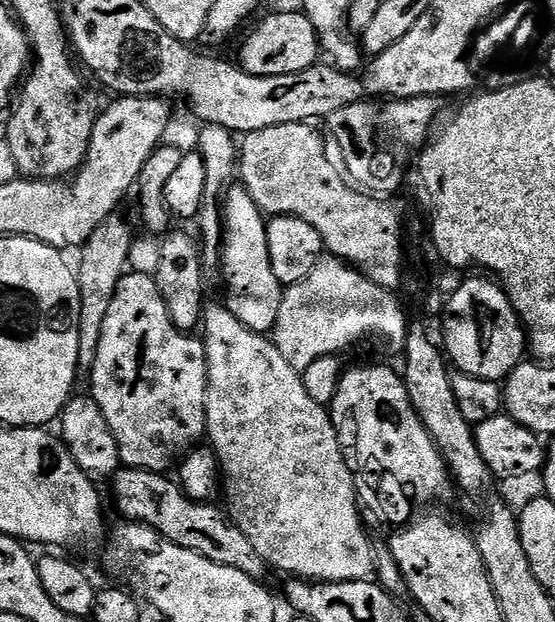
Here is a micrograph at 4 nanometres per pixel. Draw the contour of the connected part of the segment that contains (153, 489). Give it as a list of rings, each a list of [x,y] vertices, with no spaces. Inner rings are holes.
[[[121,467],[116,470],[110,481],[112,497],[116,500],[117,509],[128,521],[138,521],[148,525],[154,531],[161,533],[167,541],[173,541],[178,547],[186,547],[214,563],[222,563],[222,567],[234,567],[246,575],[264,579],[264,576],[270,573],[270,567],[264,562],[262,555],[258,555],[254,543],[250,543],[250,539],[246,539],[242,530],[233,523],[231,516],[223,508],[215,509],[215,504],[195,501],[173,478],[172,481],[164,473],[151,473],[145,469]]]

